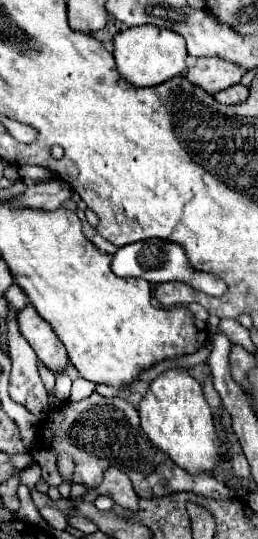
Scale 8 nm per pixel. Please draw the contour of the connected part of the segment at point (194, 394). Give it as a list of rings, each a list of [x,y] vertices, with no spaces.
[[[166,370],[158,378],[154,378],[148,386],[146,396],[138,404],[138,414],[142,430],[150,438],[150,442],[164,450],[184,470],[198,474],[210,472],[220,464],[220,442],[214,432],[212,410],[204,400],[200,382],[186,370]]]

